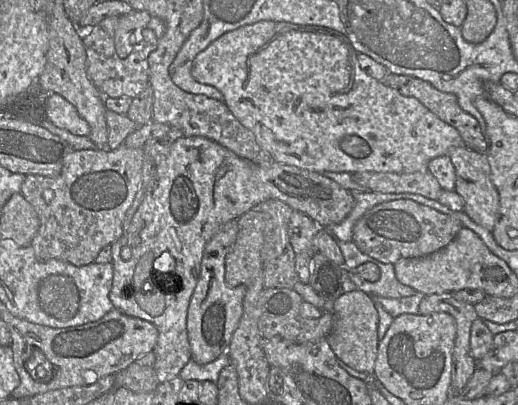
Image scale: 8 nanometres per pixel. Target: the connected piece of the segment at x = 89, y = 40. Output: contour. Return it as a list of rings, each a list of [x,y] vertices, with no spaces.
[[[120,16],[105,18],[82,34],[86,50],[86,72],[93,85],[104,97],[134,98],[149,85],[148,56],[158,46],[155,32],[145,27],[140,32],[140,39],[126,58],[120,58],[115,49],[115,26]]]

